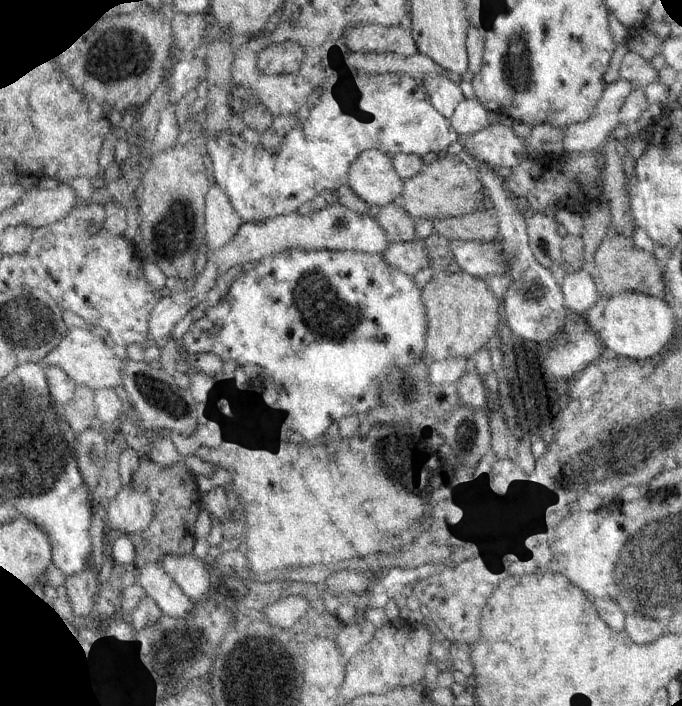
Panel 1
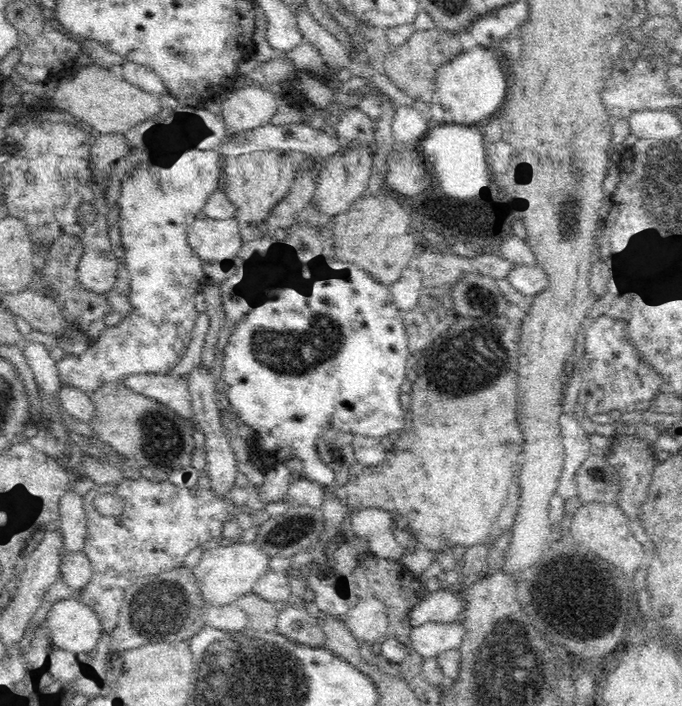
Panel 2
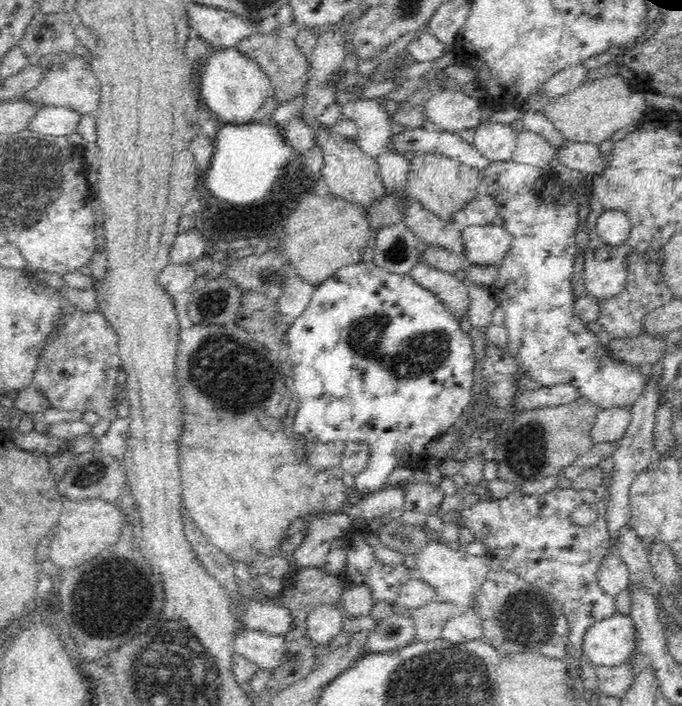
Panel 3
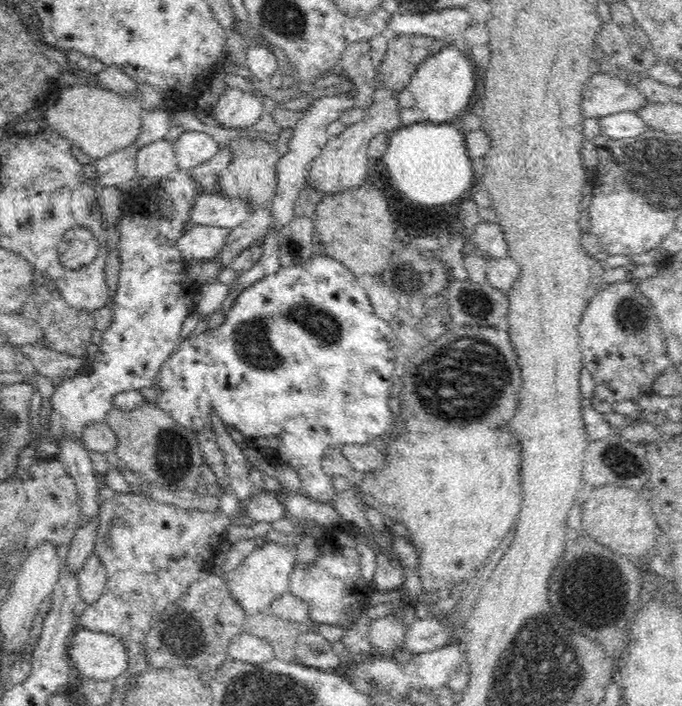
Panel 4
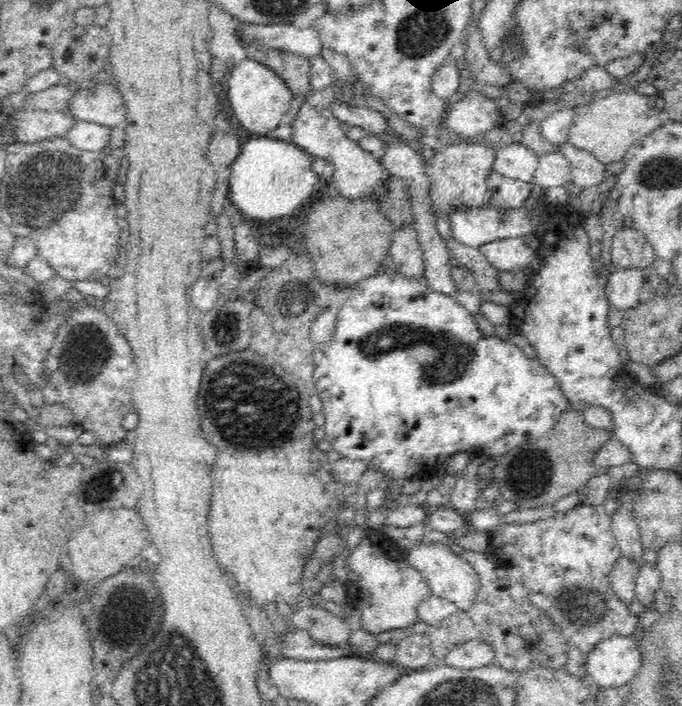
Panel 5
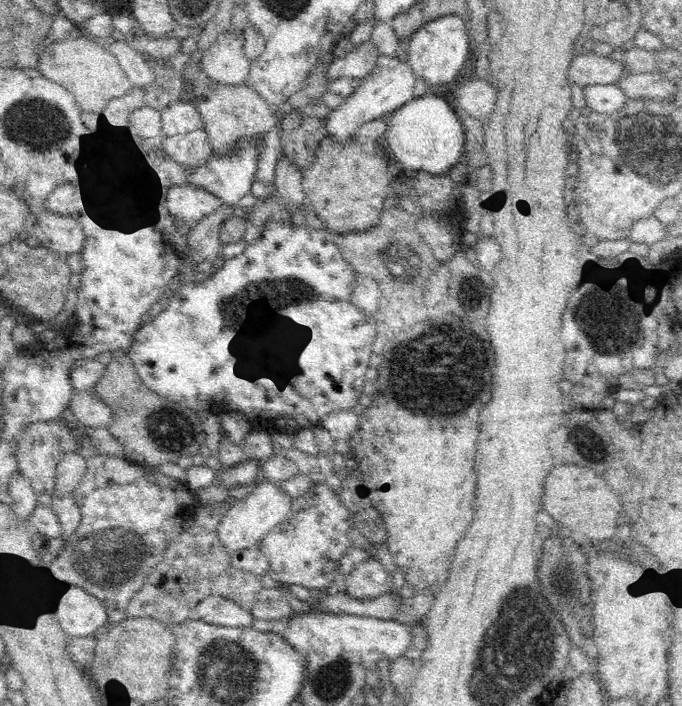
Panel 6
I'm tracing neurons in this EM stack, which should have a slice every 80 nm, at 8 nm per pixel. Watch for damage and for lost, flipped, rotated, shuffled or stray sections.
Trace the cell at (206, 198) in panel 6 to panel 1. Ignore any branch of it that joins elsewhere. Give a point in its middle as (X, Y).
(374, 179)

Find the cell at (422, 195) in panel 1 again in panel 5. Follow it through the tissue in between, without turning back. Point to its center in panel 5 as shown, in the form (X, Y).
(458, 172)

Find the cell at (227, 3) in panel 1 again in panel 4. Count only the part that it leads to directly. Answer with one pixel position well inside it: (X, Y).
(3, 280)

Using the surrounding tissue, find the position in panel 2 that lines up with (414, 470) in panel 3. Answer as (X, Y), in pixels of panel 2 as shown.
(278, 463)

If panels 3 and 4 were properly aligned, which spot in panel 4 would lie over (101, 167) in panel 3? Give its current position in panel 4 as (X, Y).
(584, 166)

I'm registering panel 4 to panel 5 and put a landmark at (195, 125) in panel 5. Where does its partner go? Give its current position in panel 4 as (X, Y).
(503, 112)

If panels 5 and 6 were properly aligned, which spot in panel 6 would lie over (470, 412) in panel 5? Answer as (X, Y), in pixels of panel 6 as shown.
(224, 366)

